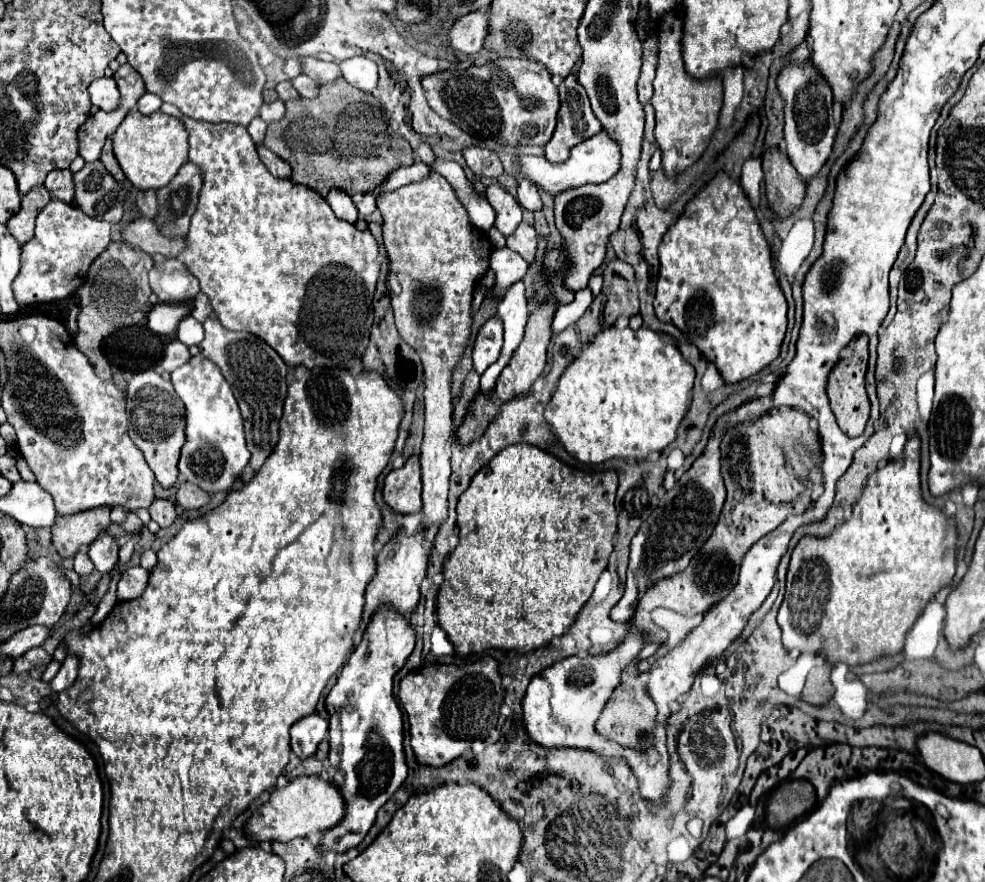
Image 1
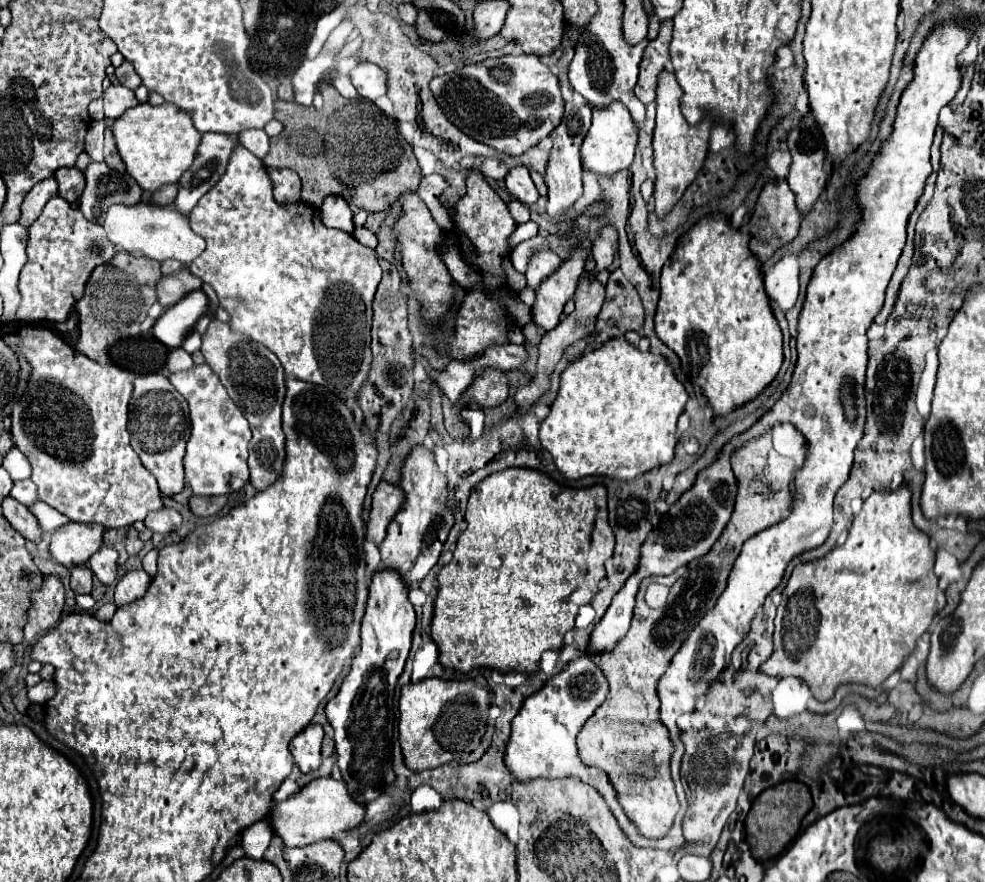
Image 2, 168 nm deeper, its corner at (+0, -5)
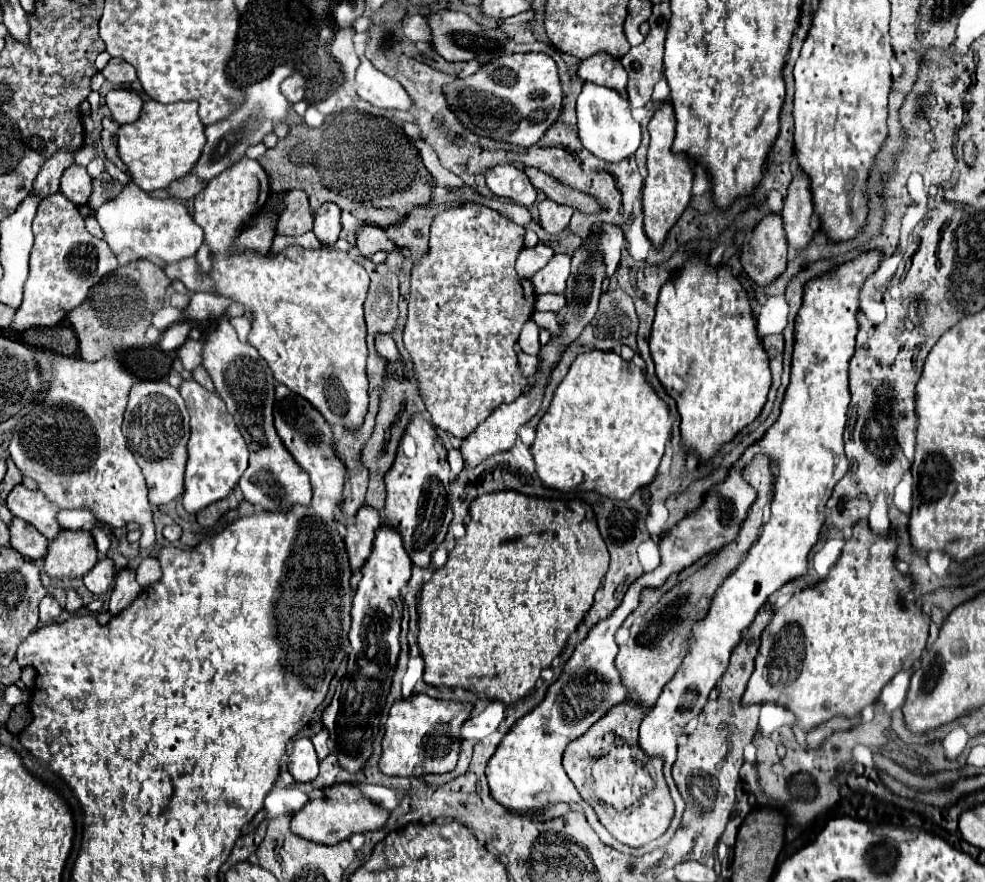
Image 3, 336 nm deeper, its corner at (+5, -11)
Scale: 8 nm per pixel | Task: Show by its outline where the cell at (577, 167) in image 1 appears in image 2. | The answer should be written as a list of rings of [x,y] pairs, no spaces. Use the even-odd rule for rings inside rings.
[[[620,101],[608,103],[604,107],[594,107],[592,125],[590,125],[586,139],[582,143],[582,149],[580,149],[584,169],[590,169],[590,171],[596,171],[602,175],[612,175],[616,171],[628,169],[634,159],[634,151],[636,151],[638,129],[640,129],[640,125],[636,125],[636,121],[628,113],[626,105],[622,105]]]

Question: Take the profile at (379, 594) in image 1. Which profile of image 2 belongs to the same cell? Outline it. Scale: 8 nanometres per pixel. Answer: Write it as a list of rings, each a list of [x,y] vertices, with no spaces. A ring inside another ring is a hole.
[[[416,445],[404,469],[400,471],[400,489],[404,491],[404,503],[392,523],[388,525],[388,535],[380,545],[382,563],[380,569],[392,567],[400,571],[406,583],[422,581],[428,571],[436,565],[442,545],[454,525],[454,513],[448,505],[448,481],[434,461],[434,449],[428,445]]]

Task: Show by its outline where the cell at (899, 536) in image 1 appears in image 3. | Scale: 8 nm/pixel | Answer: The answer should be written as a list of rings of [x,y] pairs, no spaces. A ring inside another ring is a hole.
[[[857,523],[853,527],[853,535],[847,539],[841,557],[831,567],[829,575],[805,591],[795,593],[785,607],[779,607],[773,613],[761,635],[761,649],[755,659],[755,671],[743,695],[743,705],[785,705],[797,715],[799,727],[809,731],[835,715],[853,717],[861,713],[865,705],[877,701],[887,681],[891,681],[901,669],[913,667],[925,649],[931,617],[917,605],[903,605],[903,595],[915,591],[915,581],[909,573],[897,571],[897,547],[897,533],[893,529],[885,535],[877,535],[869,525]]]

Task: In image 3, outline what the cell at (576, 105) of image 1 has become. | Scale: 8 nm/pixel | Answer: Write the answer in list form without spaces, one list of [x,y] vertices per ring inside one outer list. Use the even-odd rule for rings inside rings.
[[[545,199],[539,203],[539,215],[541,215],[541,227],[555,235],[569,225],[569,219],[573,215],[573,207],[559,205],[551,199]]]

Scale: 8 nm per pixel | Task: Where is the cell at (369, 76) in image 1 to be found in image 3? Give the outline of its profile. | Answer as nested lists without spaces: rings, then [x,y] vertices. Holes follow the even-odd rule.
[[[361,55],[361,65],[357,69],[355,89],[361,99],[379,109],[403,109],[407,111],[411,101],[405,89],[393,77],[381,73],[371,65],[367,57]]]

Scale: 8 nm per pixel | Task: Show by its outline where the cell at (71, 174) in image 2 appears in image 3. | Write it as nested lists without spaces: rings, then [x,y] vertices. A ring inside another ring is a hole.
[[[71,165],[61,175],[61,193],[75,205],[85,205],[91,195],[91,177],[85,167]]]

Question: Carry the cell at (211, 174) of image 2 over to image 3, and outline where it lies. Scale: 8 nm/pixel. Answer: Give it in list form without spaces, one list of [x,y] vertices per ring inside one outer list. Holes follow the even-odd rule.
[[[279,65],[279,67],[273,67],[271,73],[253,83],[251,87],[245,89],[247,93],[247,101],[245,105],[235,111],[235,115],[231,115],[231,119],[223,121],[223,123],[215,123],[211,127],[205,127],[205,137],[207,137],[207,143],[203,147],[203,153],[199,157],[199,161],[195,163],[193,167],[193,173],[203,179],[203,181],[211,181],[215,179],[217,175],[221,175],[221,171],[225,171],[227,167],[231,167],[233,163],[237,163],[243,155],[245,155],[245,149],[253,143],[259,143],[263,139],[263,135],[271,133],[273,131],[273,123],[277,121],[285,121],[287,119],[287,111],[289,111],[289,103],[287,99],[281,95],[279,91],[279,83],[283,79],[287,79],[289,75],[293,75],[293,67],[291,65]]]

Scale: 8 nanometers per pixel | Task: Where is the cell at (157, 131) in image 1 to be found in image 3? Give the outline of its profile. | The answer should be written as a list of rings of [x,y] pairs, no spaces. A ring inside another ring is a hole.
[[[145,101],[141,115],[135,123],[127,123],[119,127],[117,133],[117,149],[121,161],[127,165],[127,171],[137,187],[143,191],[165,189],[171,181],[181,179],[191,171],[197,163],[201,149],[205,145],[203,123],[197,115],[195,101],[179,101],[161,105],[155,101]]]

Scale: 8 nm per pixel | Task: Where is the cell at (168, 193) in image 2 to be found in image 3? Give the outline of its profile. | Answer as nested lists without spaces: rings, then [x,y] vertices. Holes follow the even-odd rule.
[[[187,173],[183,179],[177,179],[175,183],[171,183],[171,185],[167,187],[167,191],[169,191],[169,197],[173,197],[173,199],[189,201],[189,199],[193,199],[205,185],[207,185],[205,181],[197,179],[193,173]]]

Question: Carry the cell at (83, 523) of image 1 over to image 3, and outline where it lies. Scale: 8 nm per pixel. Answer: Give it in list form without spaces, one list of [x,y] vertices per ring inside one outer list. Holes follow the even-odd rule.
[[[59,531],[59,535],[49,541],[45,555],[45,571],[53,579],[63,577],[83,577],[97,563],[95,539],[89,531]]]

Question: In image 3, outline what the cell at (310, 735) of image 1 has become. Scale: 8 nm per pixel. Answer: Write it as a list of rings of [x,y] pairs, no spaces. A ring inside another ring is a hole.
[[[301,737],[293,741],[293,747],[287,757],[287,765],[289,765],[289,773],[299,783],[311,783],[317,777],[319,759],[309,737]]]

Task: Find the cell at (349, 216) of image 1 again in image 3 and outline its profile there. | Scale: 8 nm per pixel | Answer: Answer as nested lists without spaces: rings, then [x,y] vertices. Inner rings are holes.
[[[325,203],[315,213],[315,227],[317,239],[325,245],[333,245],[341,233],[341,209],[335,203]]]

